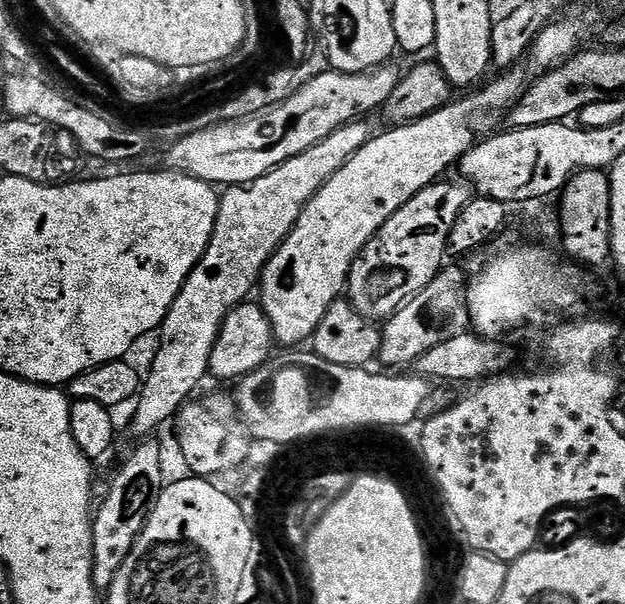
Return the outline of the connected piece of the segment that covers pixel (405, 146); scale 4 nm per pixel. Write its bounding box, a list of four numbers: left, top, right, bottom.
[261,69,519,343]

